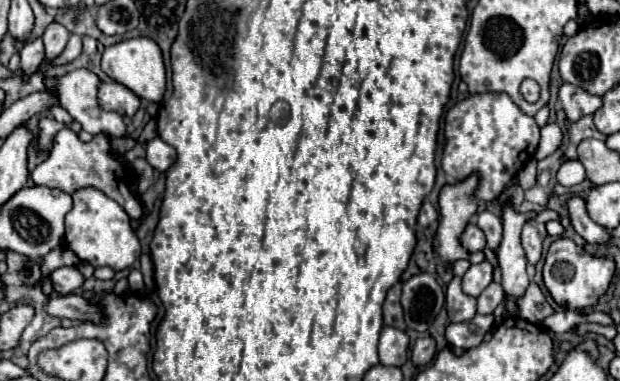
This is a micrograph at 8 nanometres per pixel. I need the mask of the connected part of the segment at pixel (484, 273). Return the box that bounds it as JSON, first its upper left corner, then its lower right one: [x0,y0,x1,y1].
[463,259,493,297]

